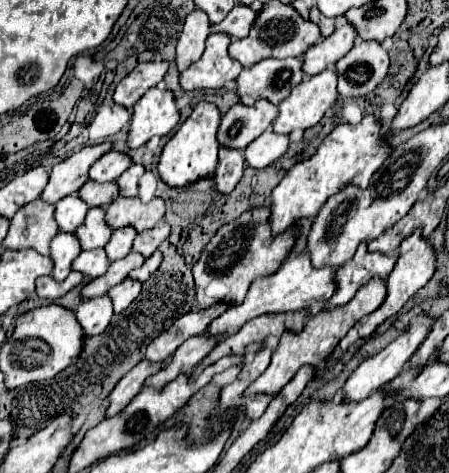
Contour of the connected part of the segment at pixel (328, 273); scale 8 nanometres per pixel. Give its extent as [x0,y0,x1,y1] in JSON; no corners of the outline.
[208,251,336,335]

